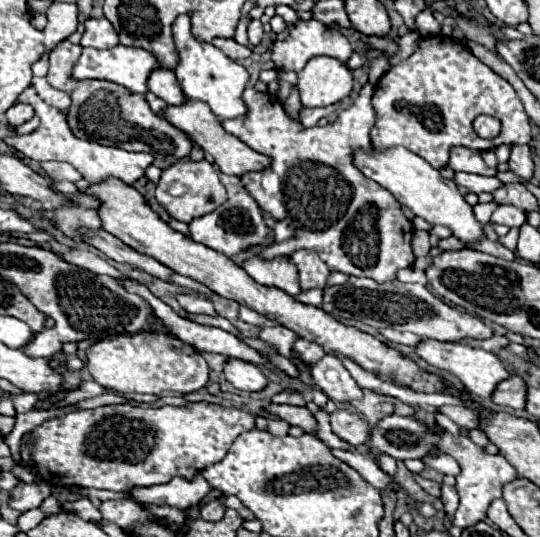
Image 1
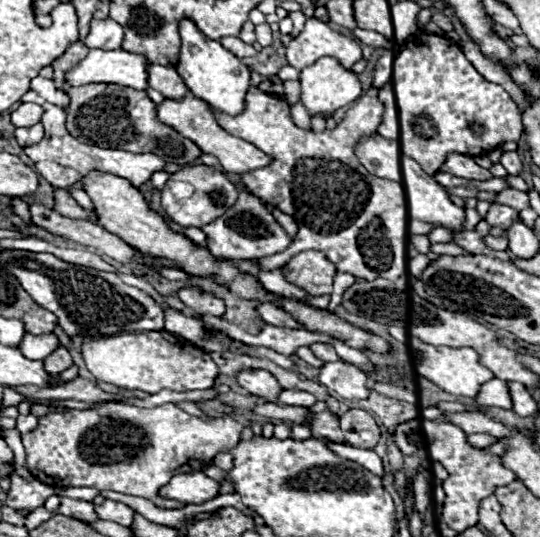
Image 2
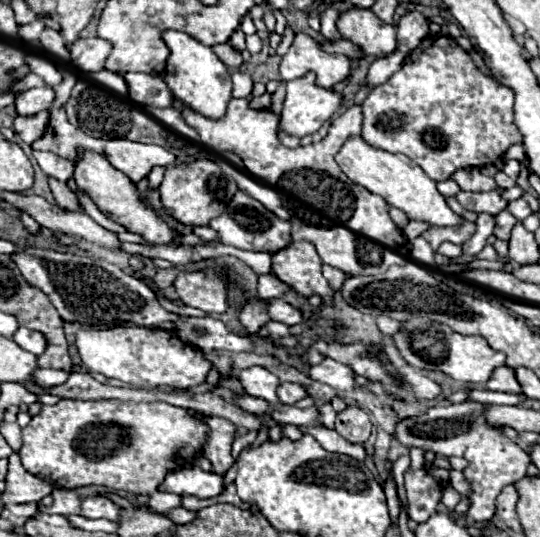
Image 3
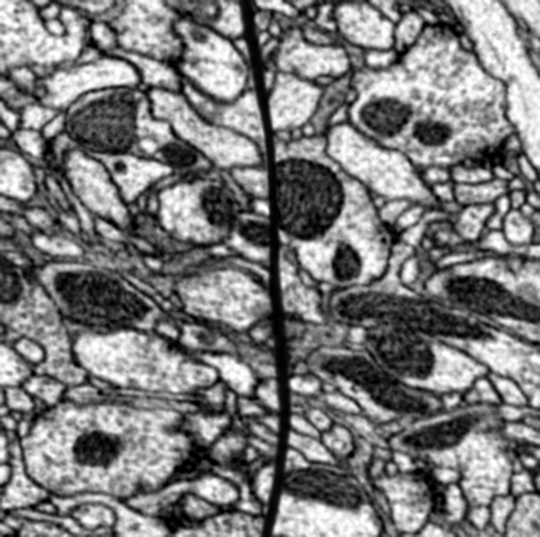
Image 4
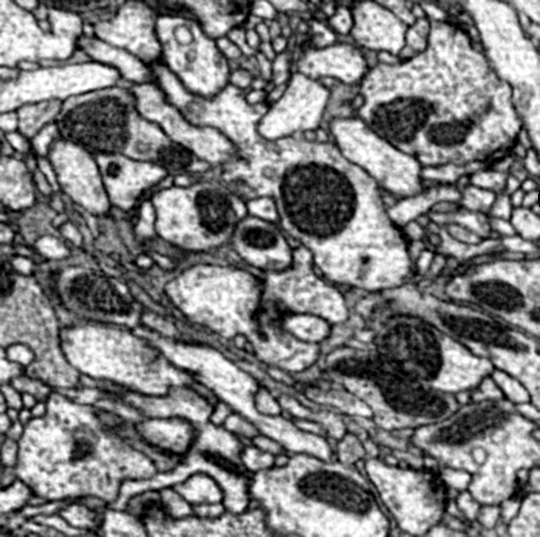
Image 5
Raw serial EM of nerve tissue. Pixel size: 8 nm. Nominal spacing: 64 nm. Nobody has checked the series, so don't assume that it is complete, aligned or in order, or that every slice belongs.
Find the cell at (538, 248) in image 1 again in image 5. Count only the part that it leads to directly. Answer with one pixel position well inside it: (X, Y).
(529, 226)

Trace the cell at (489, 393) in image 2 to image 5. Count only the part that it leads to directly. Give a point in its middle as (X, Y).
(488, 391)

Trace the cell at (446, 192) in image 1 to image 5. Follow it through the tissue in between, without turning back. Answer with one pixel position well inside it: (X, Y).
(395, 171)

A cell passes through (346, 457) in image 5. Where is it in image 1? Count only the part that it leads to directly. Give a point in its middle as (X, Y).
(350, 427)

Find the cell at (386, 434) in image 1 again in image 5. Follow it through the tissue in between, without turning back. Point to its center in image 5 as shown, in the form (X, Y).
(489, 439)

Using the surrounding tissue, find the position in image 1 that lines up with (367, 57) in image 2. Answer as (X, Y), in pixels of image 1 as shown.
(358, 58)

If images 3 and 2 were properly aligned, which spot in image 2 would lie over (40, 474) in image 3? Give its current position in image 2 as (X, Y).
(41, 479)

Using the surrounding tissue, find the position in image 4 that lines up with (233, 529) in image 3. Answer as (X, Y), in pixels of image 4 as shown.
(247, 534)

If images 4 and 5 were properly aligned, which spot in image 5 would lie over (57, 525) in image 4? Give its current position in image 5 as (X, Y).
(52, 525)

